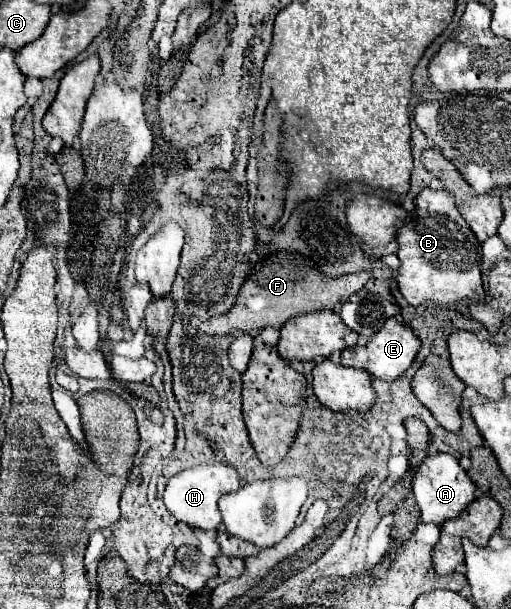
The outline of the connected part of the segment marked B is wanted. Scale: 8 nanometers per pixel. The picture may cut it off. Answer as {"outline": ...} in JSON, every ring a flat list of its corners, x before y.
{"outline":[[423,188,419,192,419,196,415,198,415,208,409,214,411,220,405,220,403,228,397,232,397,242,399,242,399,250,397,256,401,260,401,266,397,270,397,286,403,294,403,298,411,304,411,306,419,306,427,300,433,300,435,304,449,304,449,302,457,302,463,298,471,298,471,300,483,300,485,298,485,290,483,290,483,282,481,282,481,244,475,238,475,234,469,230,467,222,461,218,457,206,455,206,455,198,451,198,451,194,447,194,447,190,431,190,431,188]]}

